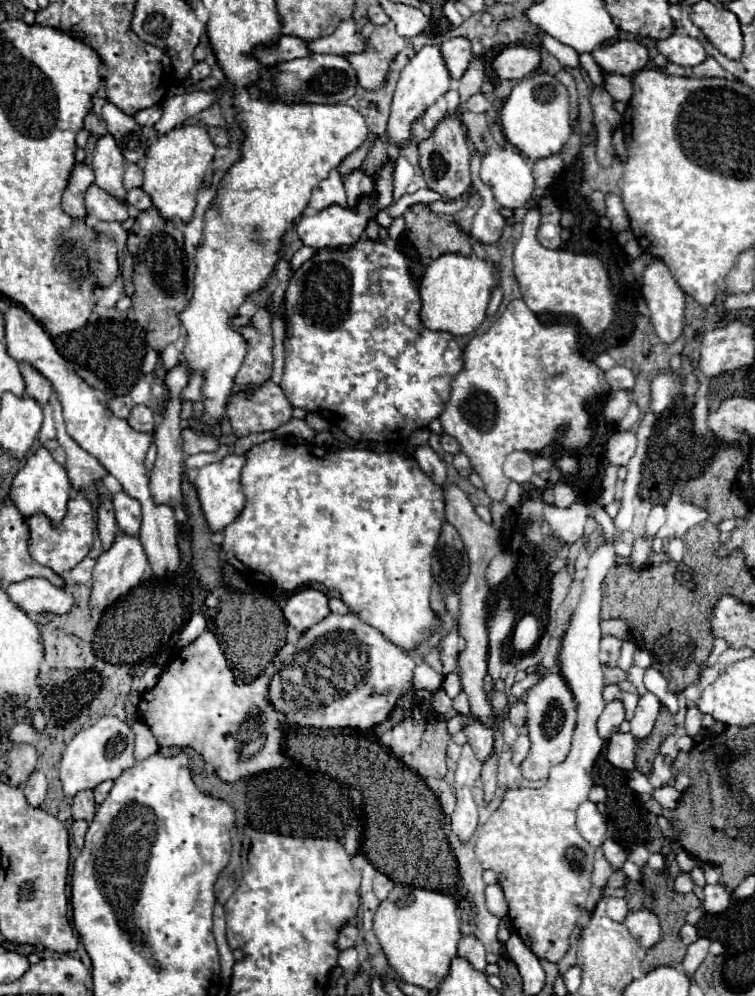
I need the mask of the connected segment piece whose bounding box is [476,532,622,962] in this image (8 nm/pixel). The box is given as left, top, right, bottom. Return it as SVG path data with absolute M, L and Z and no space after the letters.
M618 532L612 542L602 542L592 552L580 604L574 610L562 640L560 672L578 704L572 750L562 764L552 768L542 788L508 790L504 802L482 826L476 838L476 858L482 868L496 870L498 882L506 894L510 908L508 916L514 930L538 958L546 958L550 962L558 962L566 956L570 948L570 934L592 888L590 876L596 850L576 830L576 810L584 800L588 800L588 792L594 786L592 766L604 746L604 740L596 730L598 716L606 706L602 698L604 664L600 662L600 604L604 578L616 564L618 540L622 540L622 532Z

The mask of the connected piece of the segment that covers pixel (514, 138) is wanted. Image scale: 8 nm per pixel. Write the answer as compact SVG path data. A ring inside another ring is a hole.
M538 70L530 78L520 80L512 88L500 114L502 114L500 116L502 132L504 132L506 140L512 146L516 146L532 162L558 154L572 134L568 90L556 80L556 76L552 76L544 70Z

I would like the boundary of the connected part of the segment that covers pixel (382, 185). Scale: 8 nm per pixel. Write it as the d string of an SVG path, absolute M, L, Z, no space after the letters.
M392 160L388 164L384 164L384 168L380 170L380 176L376 178L376 194L370 198L362 198L358 202L356 210L348 210L348 208L340 208L340 206L332 206L322 210L320 214L314 216L302 216L300 222L296 224L296 232L298 238L304 242L304 246L310 248L338 248L338 246L352 246L356 240L362 238L364 228L368 224L368 220L382 208L386 208L388 204L392 204Z

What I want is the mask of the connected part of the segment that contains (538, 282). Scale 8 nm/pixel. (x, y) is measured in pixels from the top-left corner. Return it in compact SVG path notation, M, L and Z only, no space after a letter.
M528 210L524 216L524 232L514 248L514 274L520 284L524 304L536 314L570 316L588 334L598 336L614 322L616 298L610 288L610 278L602 260L594 254L576 254L568 250L550 250L536 240L540 212Z

